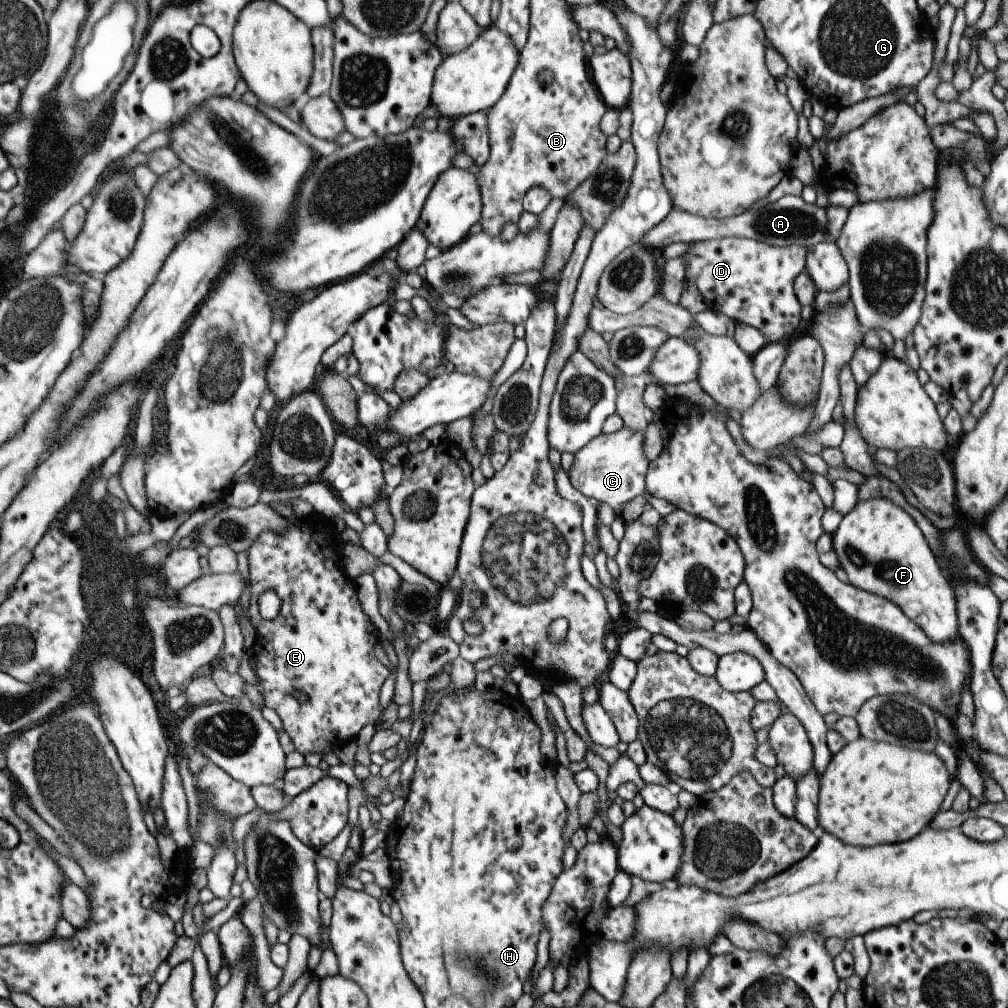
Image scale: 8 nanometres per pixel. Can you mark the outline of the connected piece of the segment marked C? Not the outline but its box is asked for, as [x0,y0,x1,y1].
[567,427,649,517]

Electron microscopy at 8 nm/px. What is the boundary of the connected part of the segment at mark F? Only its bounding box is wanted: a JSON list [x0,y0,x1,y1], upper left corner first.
[831,498,960,644]

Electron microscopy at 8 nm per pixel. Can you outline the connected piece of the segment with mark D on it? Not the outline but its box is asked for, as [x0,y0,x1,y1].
[682,238,805,343]

